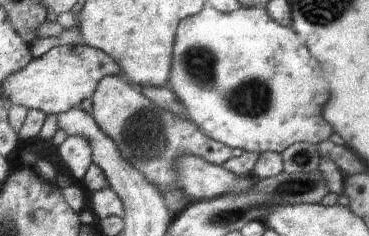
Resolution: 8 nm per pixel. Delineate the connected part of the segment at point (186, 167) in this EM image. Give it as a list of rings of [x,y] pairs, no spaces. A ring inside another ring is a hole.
[[[185,155],[176,161],[176,171],[180,188],[194,200],[205,200],[235,196],[251,191],[255,186],[255,176],[240,177],[203,160],[201,157]]]

